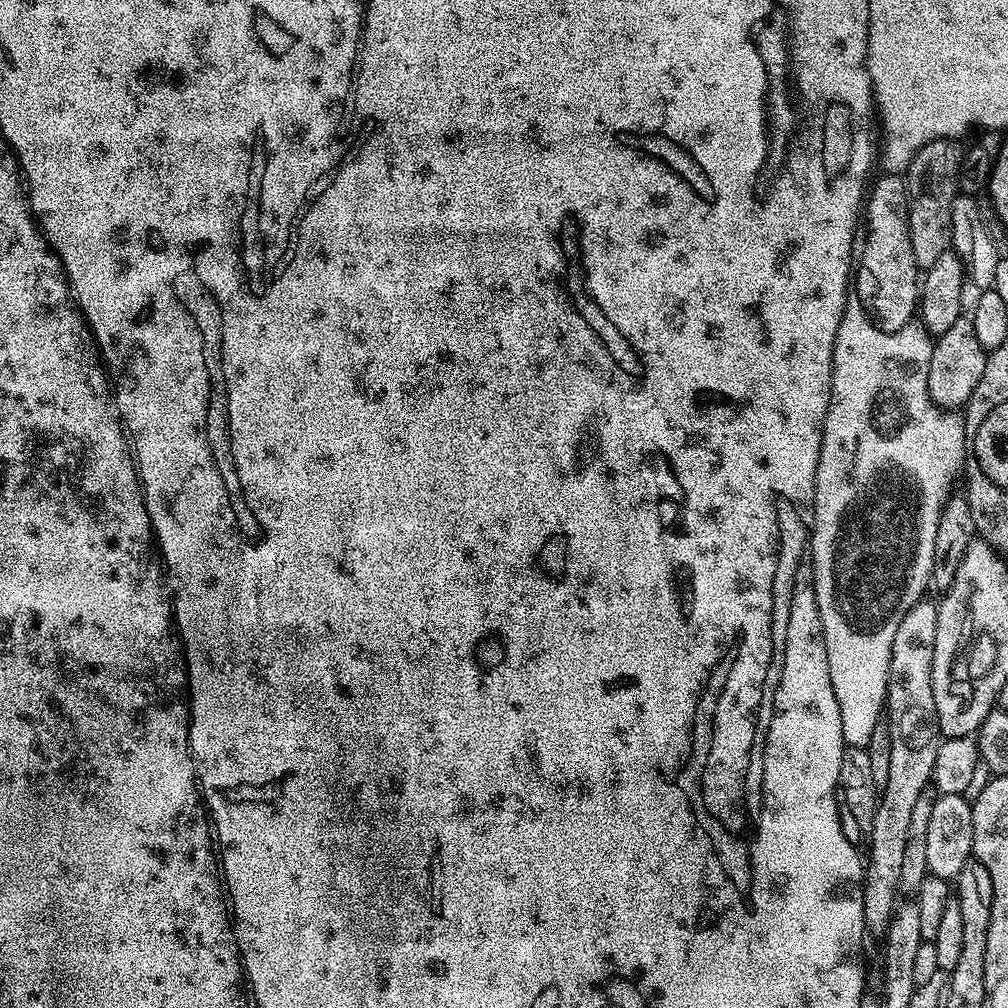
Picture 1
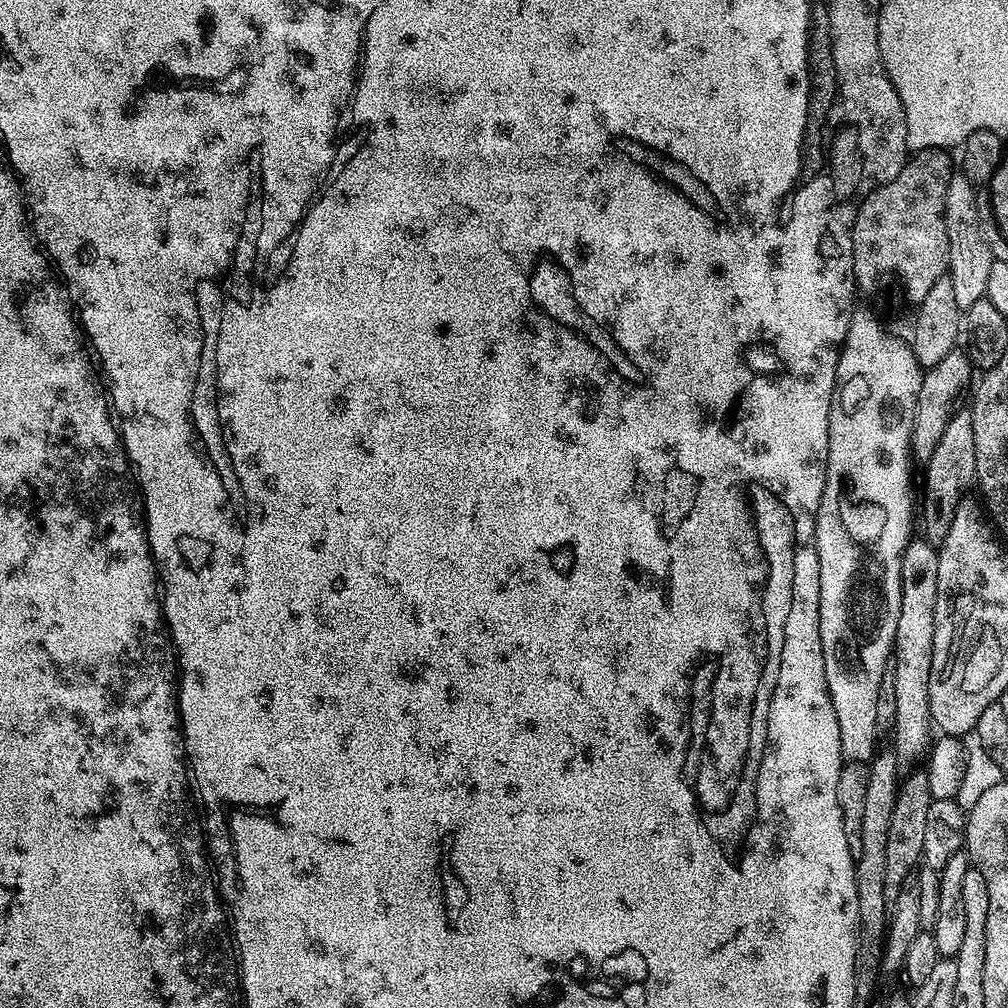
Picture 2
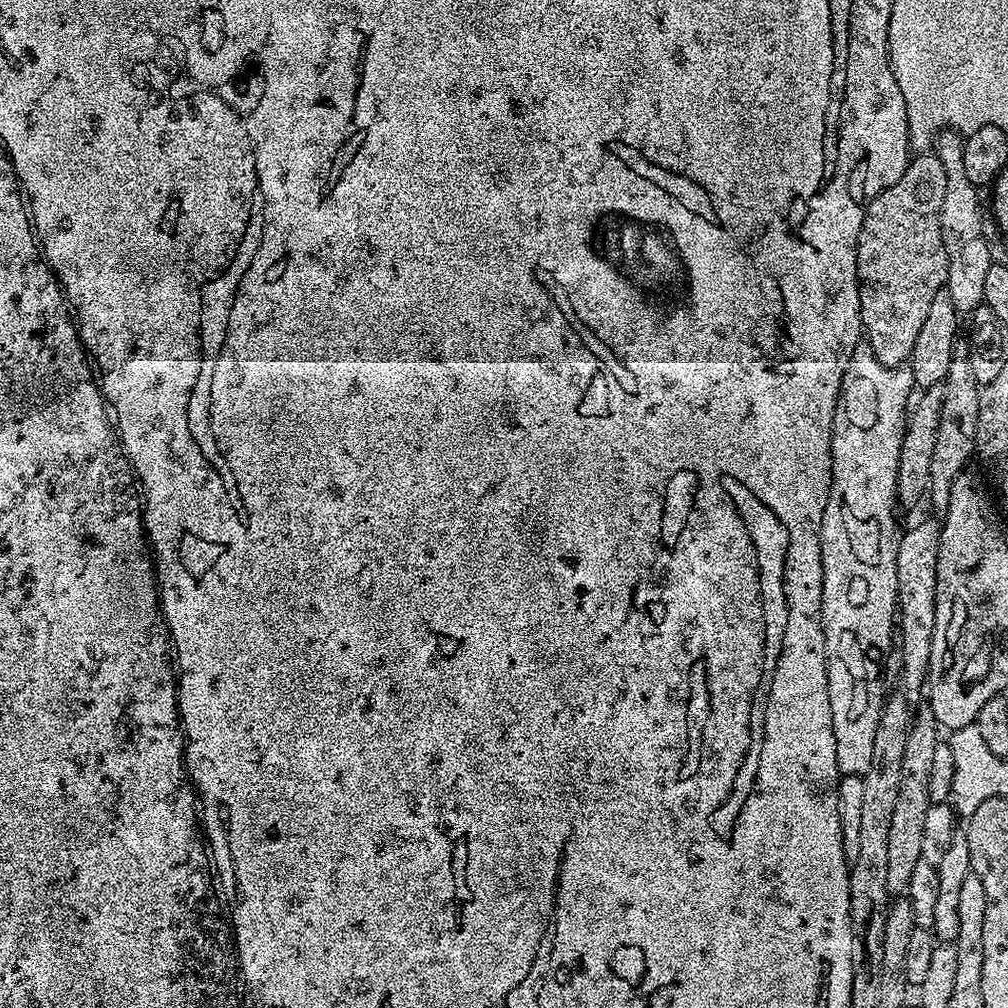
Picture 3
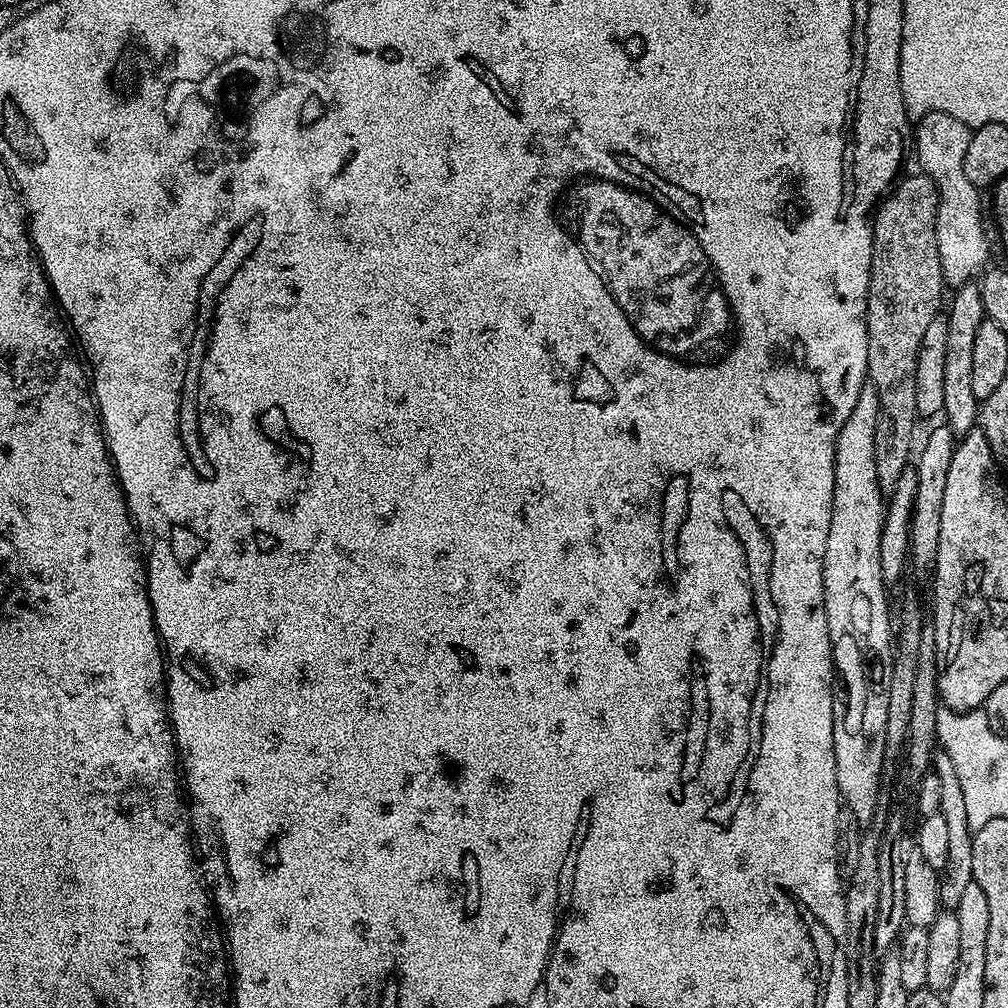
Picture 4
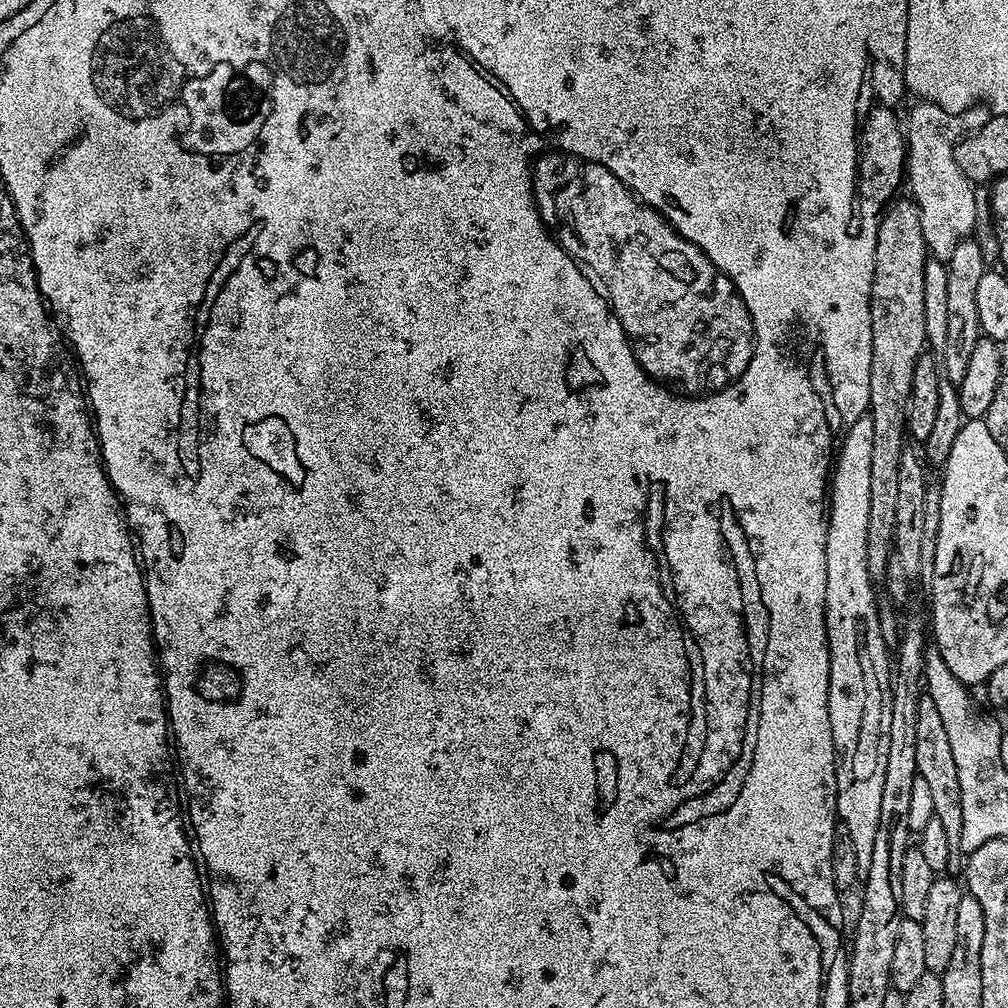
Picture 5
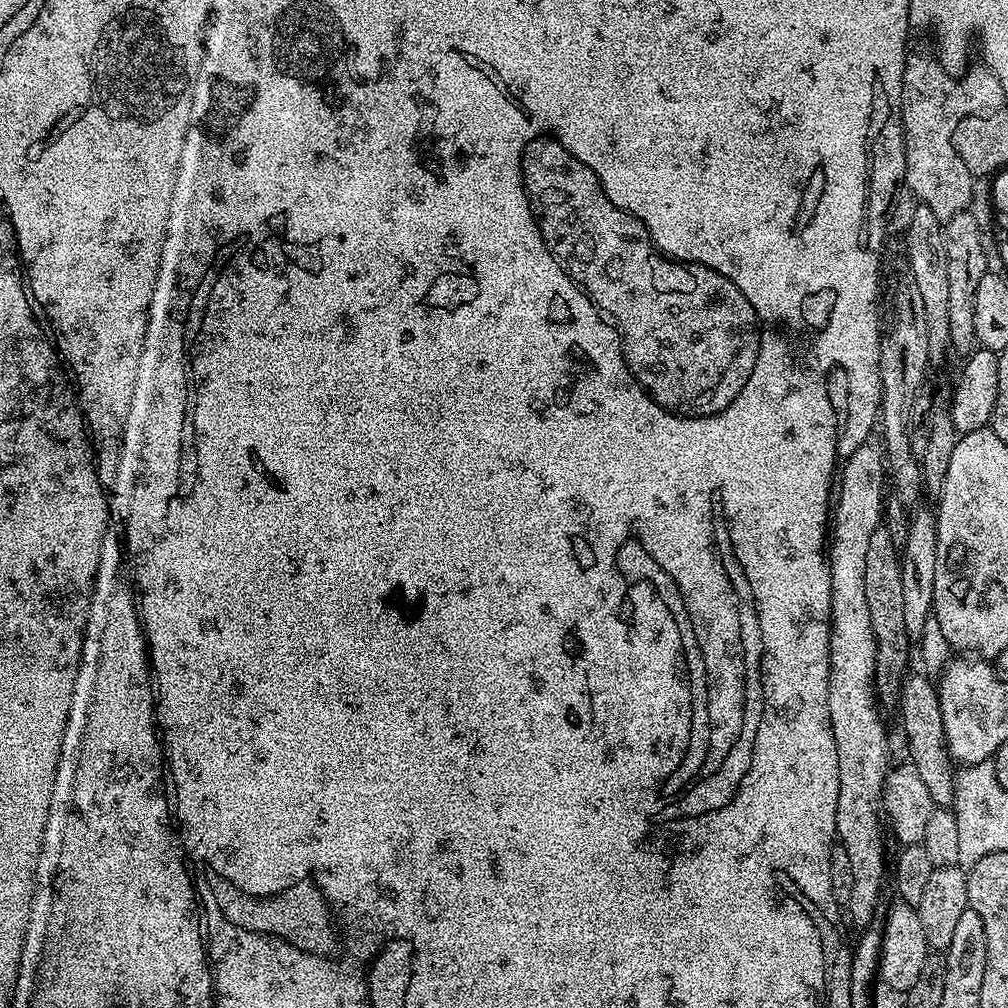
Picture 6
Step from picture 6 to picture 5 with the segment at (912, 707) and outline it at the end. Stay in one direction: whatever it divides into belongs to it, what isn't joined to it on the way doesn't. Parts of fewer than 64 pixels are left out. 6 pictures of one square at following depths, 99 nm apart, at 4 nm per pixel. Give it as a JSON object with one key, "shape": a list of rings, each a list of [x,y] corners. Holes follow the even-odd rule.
{"shape":[[[924,694],[920,697],[918,706],[917,727],[917,775],[924,777],[933,797],[934,816],[938,818],[945,828],[946,838],[949,840],[950,859],[947,863],[947,873],[952,876],[959,875],[964,866],[964,853],[961,848],[962,834],[962,796],[960,796],[960,783],[958,770],[951,753],[950,738],[947,737],[946,726],[943,725],[939,711],[934,700]]]}

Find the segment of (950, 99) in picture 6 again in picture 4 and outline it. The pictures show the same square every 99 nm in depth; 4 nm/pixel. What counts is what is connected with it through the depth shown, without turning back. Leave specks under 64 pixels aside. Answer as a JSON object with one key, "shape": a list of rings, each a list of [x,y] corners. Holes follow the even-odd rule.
{"shape":[[[931,112],[919,117],[916,124],[916,160],[920,163],[919,171],[928,176],[938,190],[938,210],[936,211],[936,245],[938,246],[938,262],[942,262],[942,278],[949,289],[961,288],[964,284],[975,281],[985,271],[988,260],[990,242],[986,234],[982,234],[982,222],[986,212],[980,209],[981,189],[966,178],[966,170],[962,170],[962,162],[966,162],[966,146],[970,146],[973,129],[966,122],[958,122],[950,114]]]}

